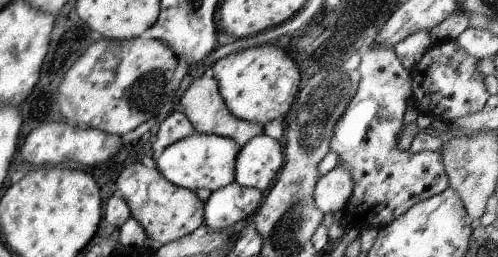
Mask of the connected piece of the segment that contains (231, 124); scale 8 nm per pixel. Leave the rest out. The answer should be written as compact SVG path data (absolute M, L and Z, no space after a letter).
M214 76L193 79L192 84L185 90L181 97L182 104L184 104L183 112L197 132L232 138L241 147L249 140L252 140L254 136L264 133L263 124L254 124L254 122L240 120L228 110L220 94L218 81Z

